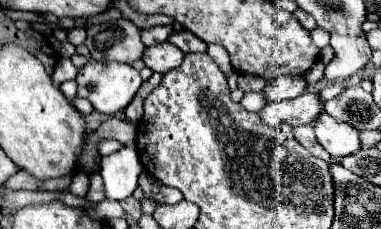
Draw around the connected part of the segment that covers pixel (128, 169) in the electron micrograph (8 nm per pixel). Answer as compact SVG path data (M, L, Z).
M123 146L119 152L105 156L101 160L105 198L117 202L129 198L137 188L137 180L141 172L143 172L143 164L139 160L137 150L131 146Z

